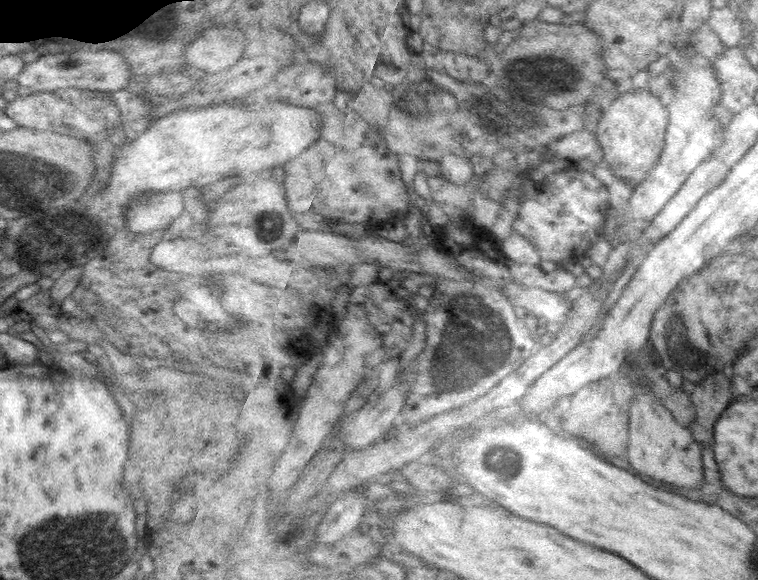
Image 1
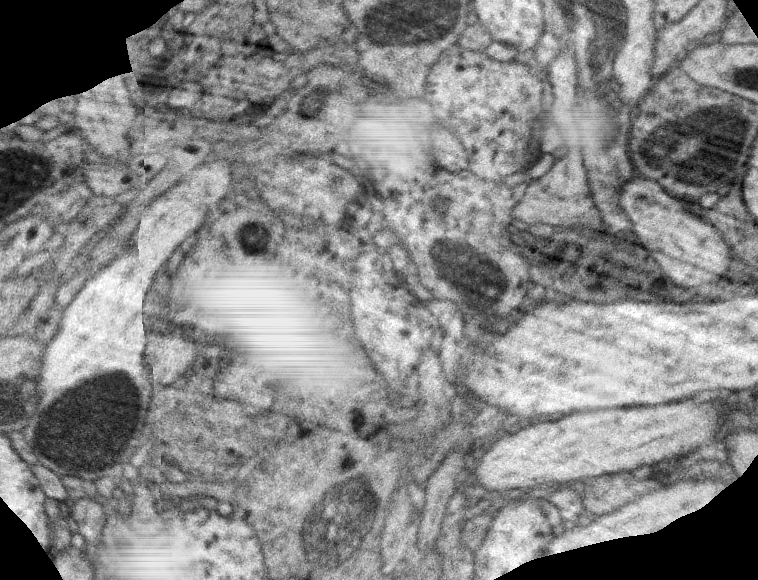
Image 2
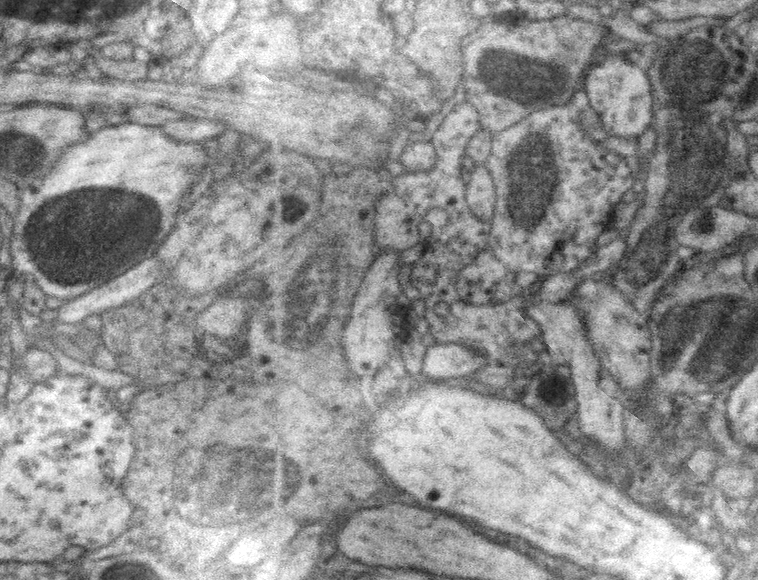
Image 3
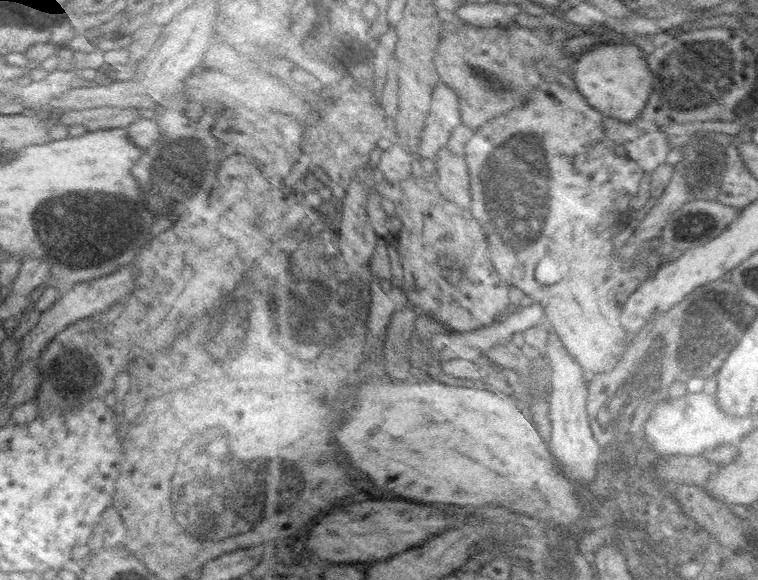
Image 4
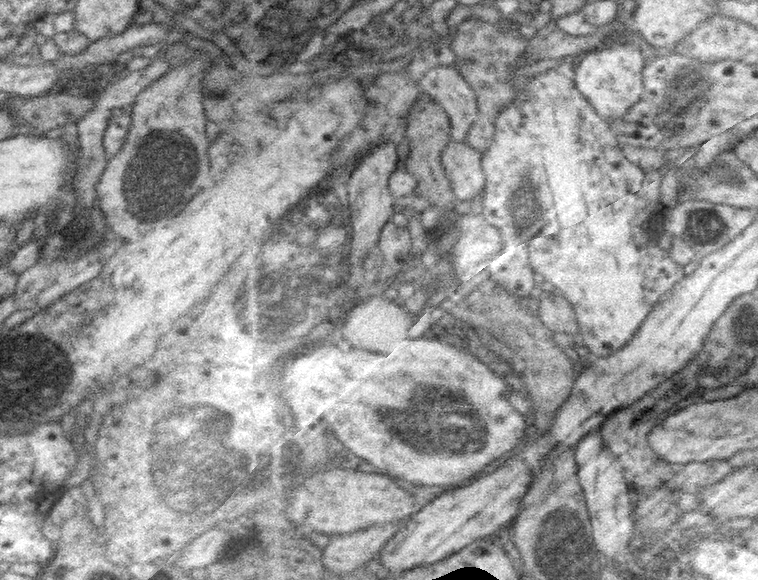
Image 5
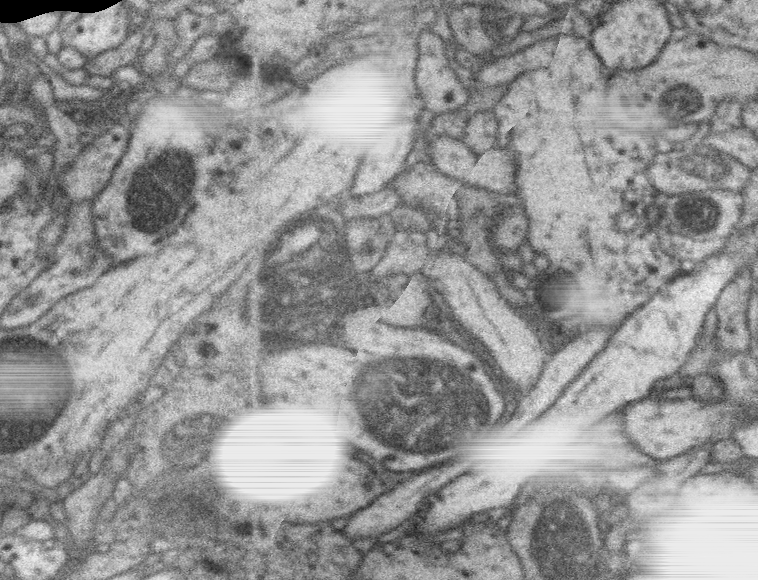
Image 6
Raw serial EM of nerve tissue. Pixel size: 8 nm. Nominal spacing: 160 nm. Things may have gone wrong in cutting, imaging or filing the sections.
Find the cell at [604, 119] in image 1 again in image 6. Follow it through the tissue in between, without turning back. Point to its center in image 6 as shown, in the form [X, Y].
[631, 36]

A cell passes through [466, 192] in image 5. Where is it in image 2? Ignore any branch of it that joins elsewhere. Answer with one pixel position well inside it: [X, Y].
[451, 153]

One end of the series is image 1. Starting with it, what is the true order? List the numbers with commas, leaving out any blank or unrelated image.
1, 2, 3, 4, 5, 6

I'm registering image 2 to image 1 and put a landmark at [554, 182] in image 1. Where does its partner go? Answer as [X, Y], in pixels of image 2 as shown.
[473, 105]

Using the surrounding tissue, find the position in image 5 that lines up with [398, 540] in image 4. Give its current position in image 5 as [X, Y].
[395, 523]

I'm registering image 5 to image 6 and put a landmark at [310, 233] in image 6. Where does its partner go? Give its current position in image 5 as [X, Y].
[308, 224]

